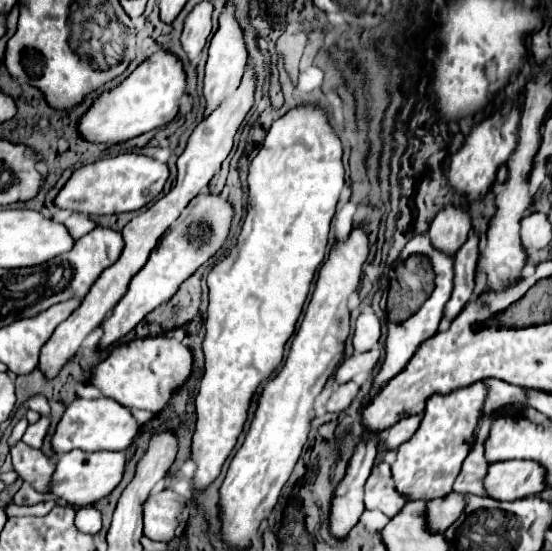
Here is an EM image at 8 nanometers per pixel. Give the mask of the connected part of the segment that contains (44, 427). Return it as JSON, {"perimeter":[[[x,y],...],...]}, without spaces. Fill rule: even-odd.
{"perimeter":[[[40,417],[34,425],[28,425],[22,441],[26,445],[30,445],[30,447],[38,447],[40,449],[42,447],[42,441],[44,441],[44,437],[48,433],[48,427],[50,427],[50,419],[48,417]]]}

